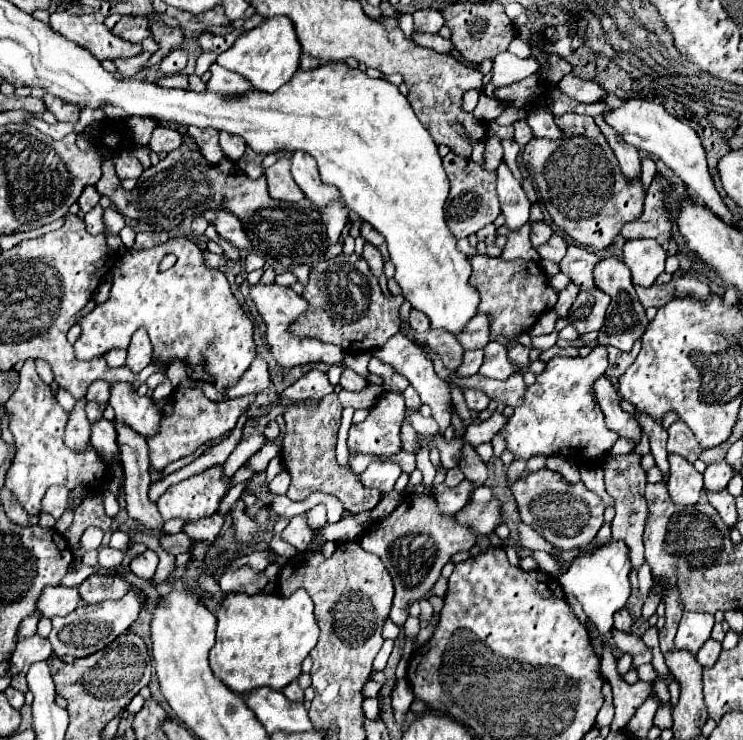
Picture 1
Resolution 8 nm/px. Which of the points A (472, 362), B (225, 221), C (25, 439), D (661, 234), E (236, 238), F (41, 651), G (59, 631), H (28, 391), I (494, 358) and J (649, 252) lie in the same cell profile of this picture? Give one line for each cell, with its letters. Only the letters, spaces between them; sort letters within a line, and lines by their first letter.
A
B E
C H
D
F
G
I
J

